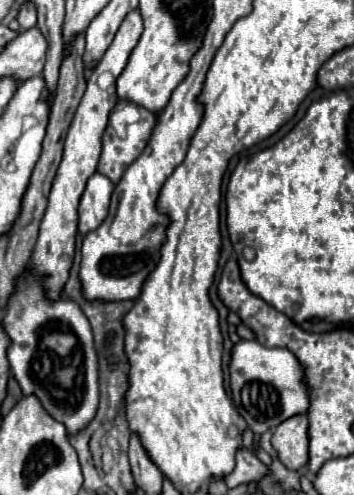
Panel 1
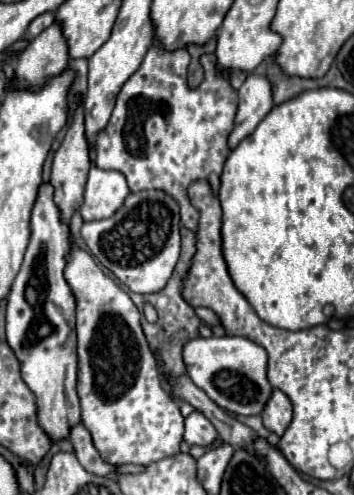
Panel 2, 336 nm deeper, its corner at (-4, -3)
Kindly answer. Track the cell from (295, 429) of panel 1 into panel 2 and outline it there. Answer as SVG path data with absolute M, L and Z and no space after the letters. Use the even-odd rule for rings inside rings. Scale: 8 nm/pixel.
M272 389L272 395L262 409L264 427L268 431L282 435L284 429L290 425L290 421L292 421L292 403L280 389Z

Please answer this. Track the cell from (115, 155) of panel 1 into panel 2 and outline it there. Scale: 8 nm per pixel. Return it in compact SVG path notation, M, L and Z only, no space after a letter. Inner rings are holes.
M152 45L138 71L124 83L116 97L116 107L108 125L96 135L96 165L100 169L120 171L132 193L158 189L180 205L180 225L196 229L196 209L188 201L188 185L206 179L214 191L220 185L222 165L230 153L228 135L234 129L238 93L230 85L230 71L218 73L216 55L200 57L204 81L190 89L186 81L190 53L182 49L168 51Z

